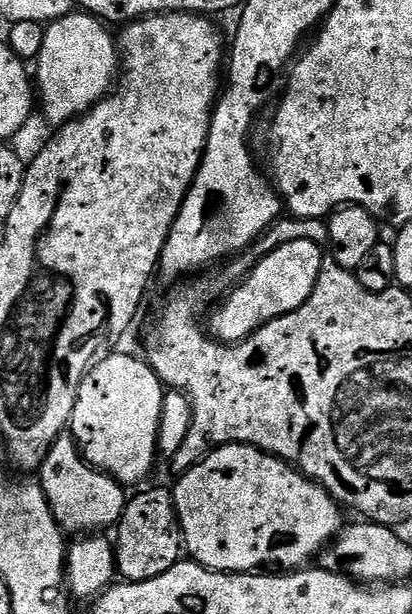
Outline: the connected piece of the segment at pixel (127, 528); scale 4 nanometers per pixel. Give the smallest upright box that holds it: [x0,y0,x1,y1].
[113,486,184,582]

